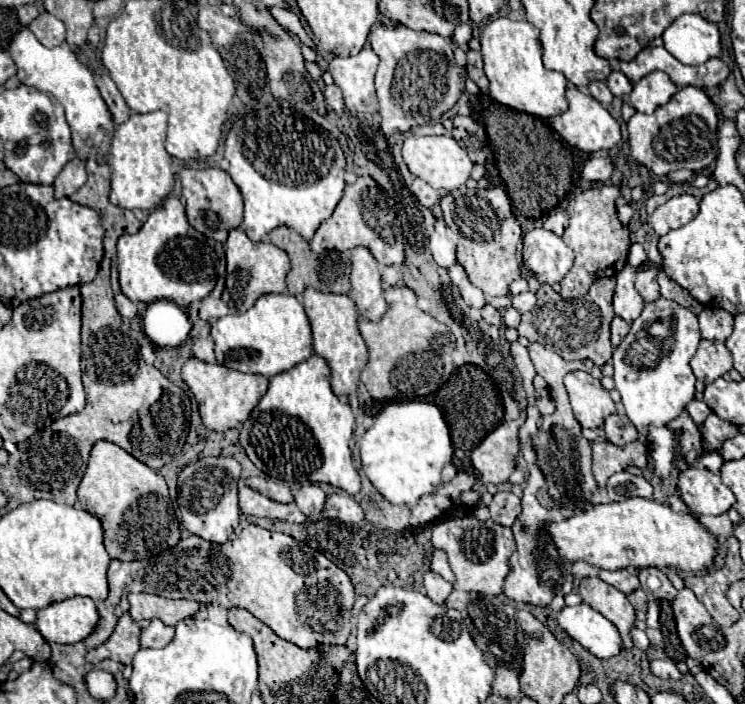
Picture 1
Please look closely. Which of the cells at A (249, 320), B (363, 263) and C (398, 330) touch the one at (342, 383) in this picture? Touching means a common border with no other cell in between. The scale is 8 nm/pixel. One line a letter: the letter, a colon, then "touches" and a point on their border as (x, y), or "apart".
A: touches (309, 323)
B: touches (354, 305)
C: touches (365, 343)

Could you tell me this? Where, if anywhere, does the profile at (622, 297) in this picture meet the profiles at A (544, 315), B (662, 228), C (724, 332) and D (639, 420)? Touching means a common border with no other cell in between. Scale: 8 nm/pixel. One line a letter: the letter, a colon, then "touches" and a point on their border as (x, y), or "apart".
A: touches (612, 297)
B: apart
C: apart
D: touches (640, 313)

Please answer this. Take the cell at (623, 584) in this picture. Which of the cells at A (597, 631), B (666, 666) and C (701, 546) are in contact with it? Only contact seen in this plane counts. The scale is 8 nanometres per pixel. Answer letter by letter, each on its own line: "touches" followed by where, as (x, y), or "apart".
A: apart
B: apart
C: touches (617, 569)

